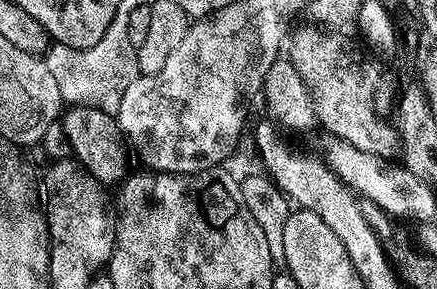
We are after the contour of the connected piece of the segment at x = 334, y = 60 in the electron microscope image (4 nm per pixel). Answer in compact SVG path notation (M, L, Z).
M317 25L308 26L292 34L293 44L290 47L288 44L287 58L299 77L303 77L318 124L322 128L325 126L332 138L347 141L355 145L355 149L363 149L381 159L396 160L401 149L401 136L388 118L375 113L373 104L382 68L365 59L364 53L348 39L348 34L325 30Z

